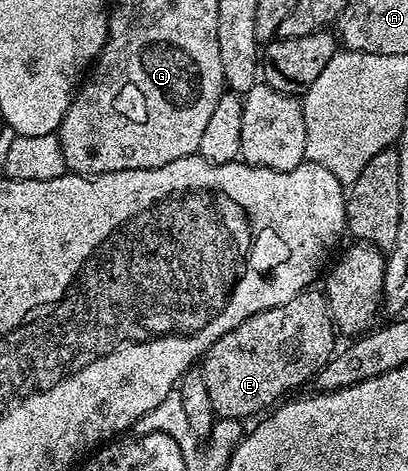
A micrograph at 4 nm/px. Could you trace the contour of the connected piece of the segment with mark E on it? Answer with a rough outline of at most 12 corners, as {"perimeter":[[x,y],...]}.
{"perimeter":[[326,294],[241,321],[201,359],[218,418],[247,421],[337,350]]}

